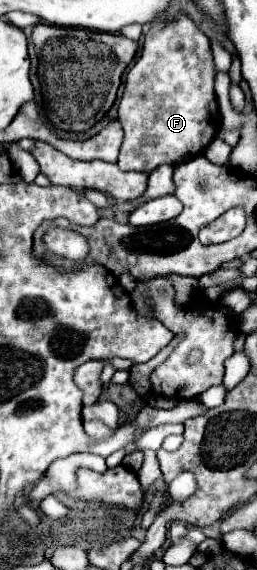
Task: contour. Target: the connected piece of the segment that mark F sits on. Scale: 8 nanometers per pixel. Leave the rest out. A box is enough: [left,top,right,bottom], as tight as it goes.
[118,16,222,174]

